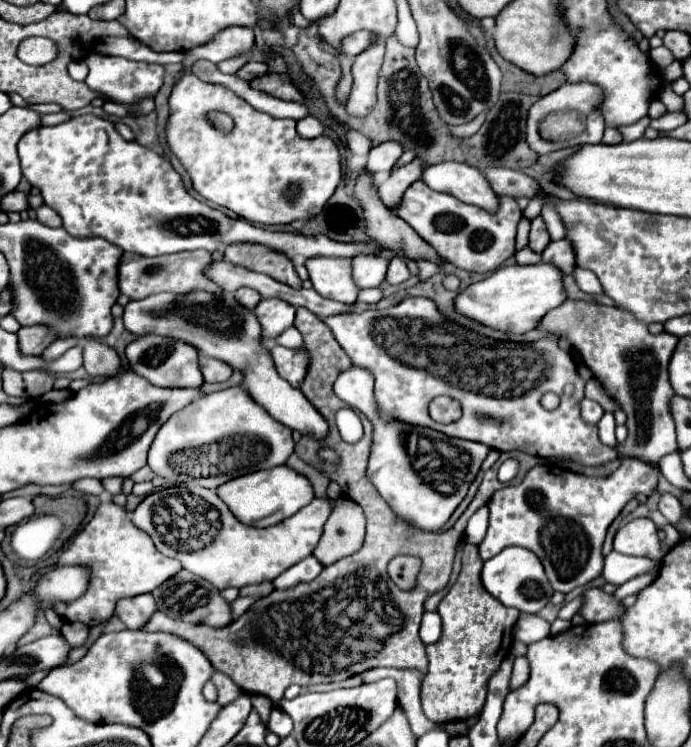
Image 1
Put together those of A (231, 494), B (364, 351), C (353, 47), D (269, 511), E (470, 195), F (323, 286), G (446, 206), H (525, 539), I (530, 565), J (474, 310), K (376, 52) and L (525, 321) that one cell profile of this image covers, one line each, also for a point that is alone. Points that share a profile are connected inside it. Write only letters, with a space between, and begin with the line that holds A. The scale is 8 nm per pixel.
A D
B
C
E
F
G
H
I
J L
K

